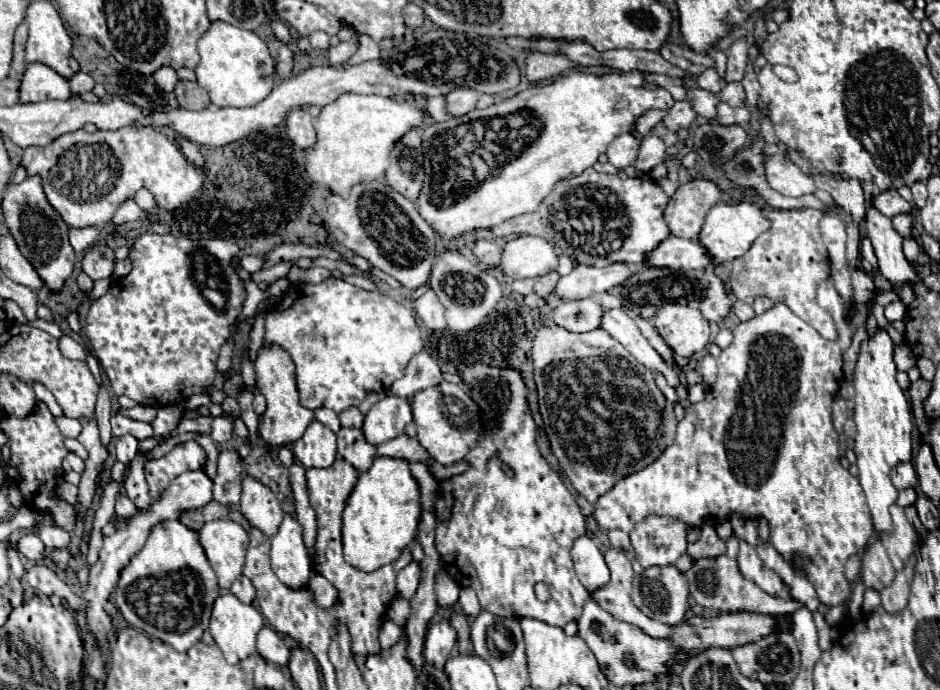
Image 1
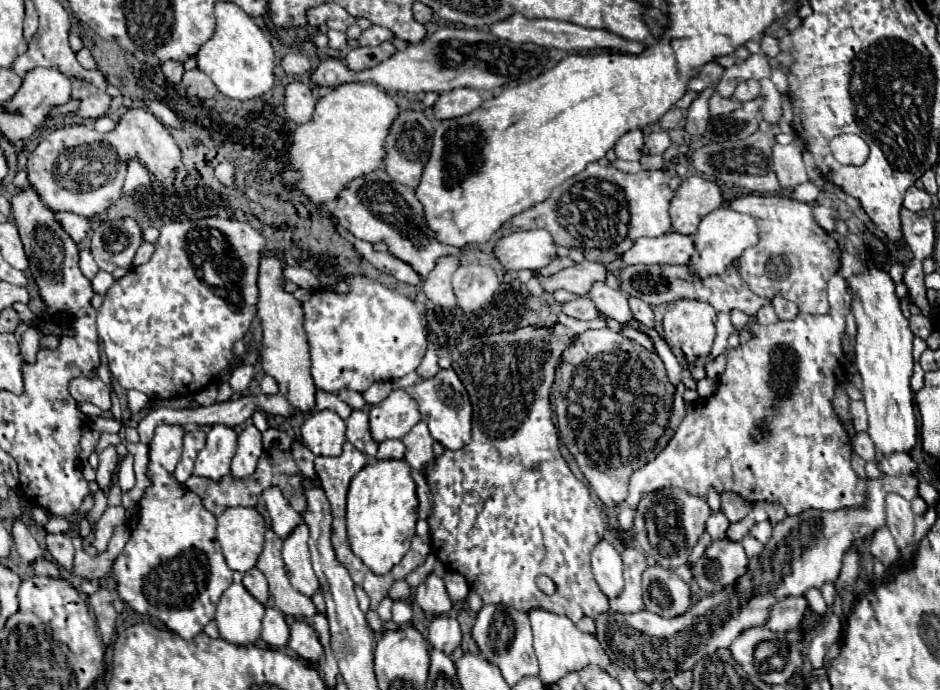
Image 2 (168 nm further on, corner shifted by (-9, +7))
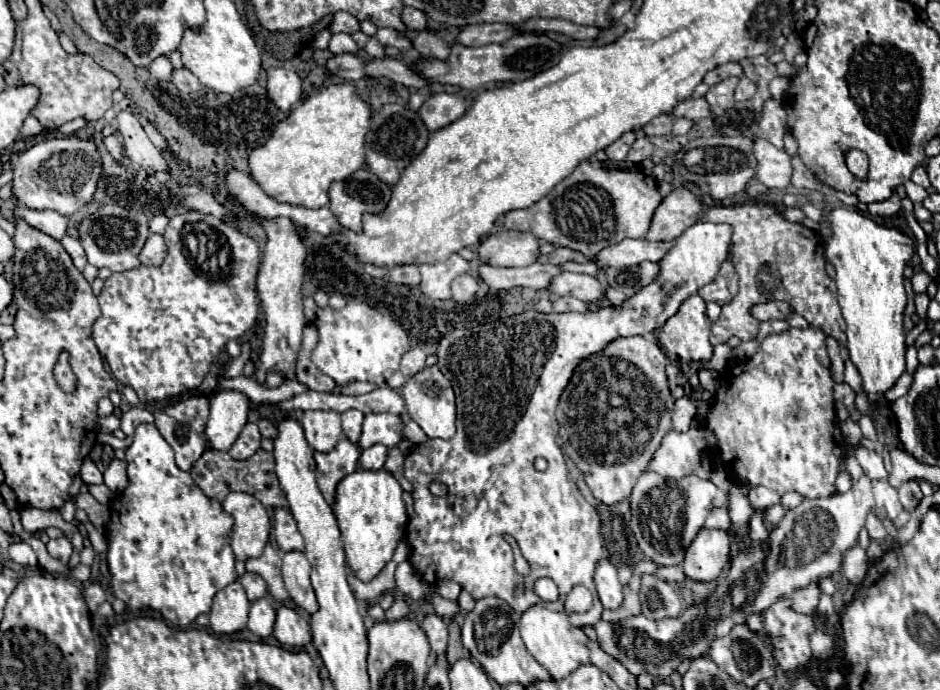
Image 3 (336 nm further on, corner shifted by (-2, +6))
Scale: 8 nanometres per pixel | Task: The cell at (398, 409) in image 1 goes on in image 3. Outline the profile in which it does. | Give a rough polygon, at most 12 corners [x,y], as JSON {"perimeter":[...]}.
{"perimeter":[[369,413],[359,447],[393,447],[401,441],[403,417]]}

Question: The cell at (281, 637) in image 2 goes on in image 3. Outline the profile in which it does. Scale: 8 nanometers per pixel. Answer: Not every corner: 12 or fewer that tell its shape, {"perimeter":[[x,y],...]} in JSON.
{"perimeter":[[269,601],[251,603],[249,631],[265,639],[277,619]]}

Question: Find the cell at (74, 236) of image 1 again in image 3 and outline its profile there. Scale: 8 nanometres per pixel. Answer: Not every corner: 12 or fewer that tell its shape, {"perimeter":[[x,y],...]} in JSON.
{"perimeter":[[17,207],[23,217],[53,239],[67,235],[67,217],[57,211]]}

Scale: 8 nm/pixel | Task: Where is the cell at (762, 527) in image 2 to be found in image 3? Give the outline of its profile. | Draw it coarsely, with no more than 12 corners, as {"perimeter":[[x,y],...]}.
{"perimeter":[[781,505],[765,511],[765,527],[773,527],[785,515]]}

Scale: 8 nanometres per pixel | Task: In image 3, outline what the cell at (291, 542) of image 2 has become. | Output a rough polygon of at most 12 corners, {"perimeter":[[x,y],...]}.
{"perimeter":[[289,551],[281,573],[293,603],[315,613],[319,609],[309,581],[305,553]]}

